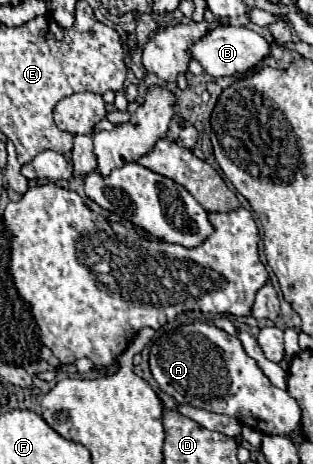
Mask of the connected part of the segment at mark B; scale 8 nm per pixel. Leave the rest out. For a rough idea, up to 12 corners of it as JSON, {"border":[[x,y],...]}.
{"border":[[220,24],[190,52],[206,74],[244,74],[270,56],[246,26]]}

